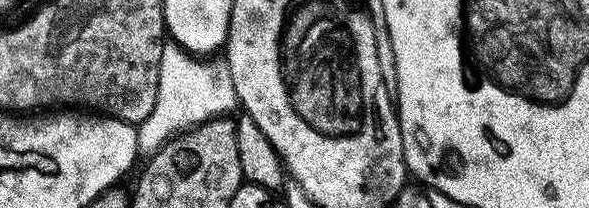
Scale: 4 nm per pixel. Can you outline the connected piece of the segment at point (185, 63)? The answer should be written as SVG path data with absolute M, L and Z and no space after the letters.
M166 43L159 74L159 99L152 115L138 127L140 148L144 155L152 156L173 138L238 109L235 84L228 65L222 61L211 62L197 59L177 43Z

